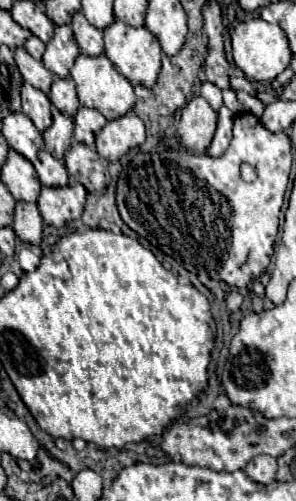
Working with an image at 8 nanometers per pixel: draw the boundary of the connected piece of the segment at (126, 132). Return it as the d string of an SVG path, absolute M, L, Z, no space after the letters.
M132 111L120 119L110 121L98 135L96 135L96 149L100 157L108 161L118 161L126 155L132 147L142 145L146 141L146 129L138 115Z

